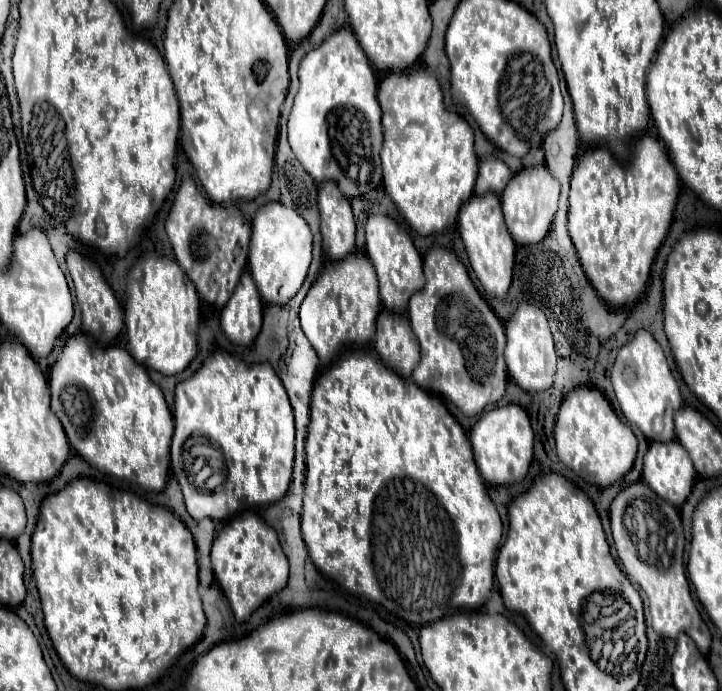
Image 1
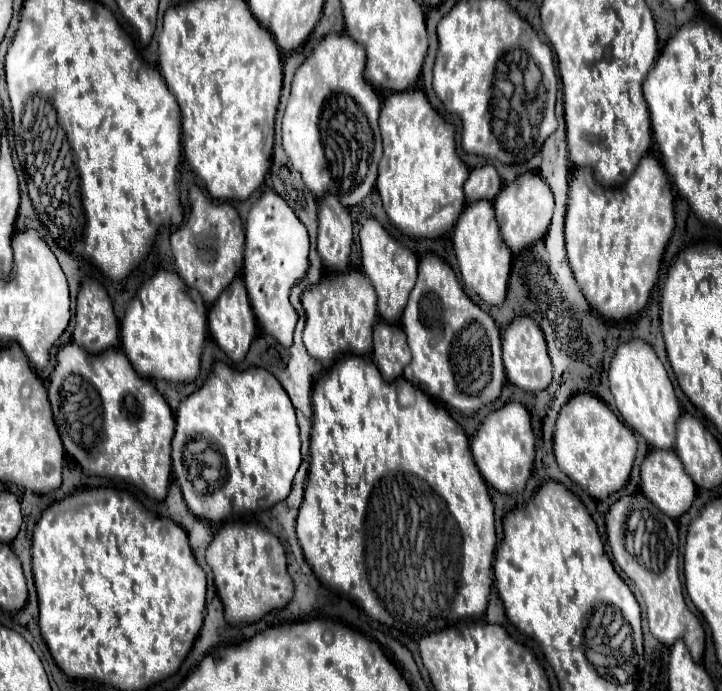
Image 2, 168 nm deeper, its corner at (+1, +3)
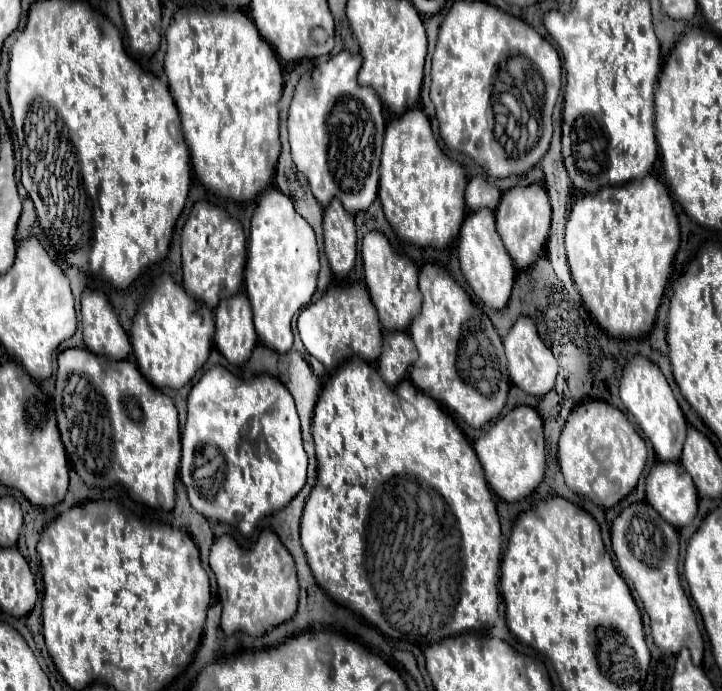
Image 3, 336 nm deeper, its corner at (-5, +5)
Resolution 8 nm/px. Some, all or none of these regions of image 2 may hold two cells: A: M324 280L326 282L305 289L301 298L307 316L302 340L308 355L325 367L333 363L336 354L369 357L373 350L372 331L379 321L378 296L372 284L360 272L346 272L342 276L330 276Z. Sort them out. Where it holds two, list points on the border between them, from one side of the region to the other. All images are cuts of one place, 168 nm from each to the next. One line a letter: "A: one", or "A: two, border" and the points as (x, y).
A: one

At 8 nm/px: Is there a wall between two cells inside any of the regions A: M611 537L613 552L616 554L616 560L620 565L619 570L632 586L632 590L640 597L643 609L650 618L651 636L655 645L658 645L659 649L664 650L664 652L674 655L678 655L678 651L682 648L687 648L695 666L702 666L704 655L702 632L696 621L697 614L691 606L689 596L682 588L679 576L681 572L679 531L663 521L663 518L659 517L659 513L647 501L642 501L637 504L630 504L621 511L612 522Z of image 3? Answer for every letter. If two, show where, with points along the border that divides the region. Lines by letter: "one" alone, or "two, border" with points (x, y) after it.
A: one

